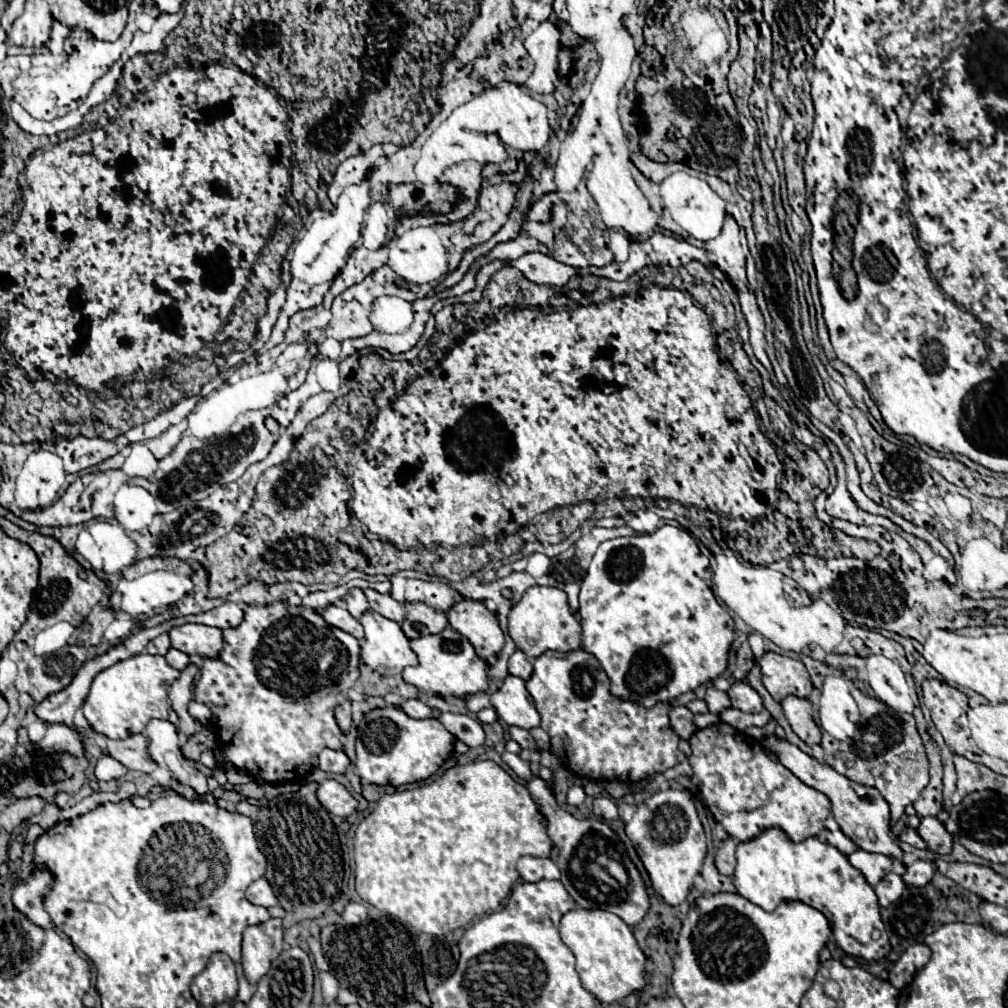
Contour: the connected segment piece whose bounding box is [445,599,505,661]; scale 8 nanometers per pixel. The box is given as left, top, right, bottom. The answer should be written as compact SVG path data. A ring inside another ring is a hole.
M461 599L461 601L457 601L447 613L445 613L447 617L449 617L449 625L455 629L455 631L459 631L463 637L467 637L469 641L471 641L471 645L475 647L475 651L477 651L477 655L481 657L481 659L491 659L491 657L495 657L501 649L503 649L503 631L501 631L501 627L499 627L499 621L497 621L497 617L481 603L481 601L473 601L473 599Z

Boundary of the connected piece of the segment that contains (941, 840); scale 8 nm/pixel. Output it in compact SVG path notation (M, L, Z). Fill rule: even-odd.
M923 817L921 825L917 827L917 833L933 853L939 853L939 855L951 853L953 835L945 829L945 825L937 817Z

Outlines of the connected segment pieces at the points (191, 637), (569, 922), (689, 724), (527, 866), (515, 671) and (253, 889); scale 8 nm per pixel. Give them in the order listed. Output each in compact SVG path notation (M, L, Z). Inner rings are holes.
M185 623L181 627L173 627L169 631L171 647L191 655L199 653L201 657L217 657L223 647L221 629L197 625L197 623Z
M577 907L561 917L559 933L563 943L573 951L577 959L577 973L581 977L583 987L591 991L599 1001L621 1001L629 993L643 989L645 955L639 949L631 927L623 919L603 909Z
M685 705L673 707L669 713L669 719L671 719L671 727L675 729L675 733L681 739L689 739L697 731L697 727L693 723L693 713Z
M525 855L517 861L517 871L523 881L537 883L541 879L559 879L559 867L549 857L533 857Z
M519 649L513 653L513 657L509 659L509 673L515 675L515 677L521 677L521 679L529 679L531 673L533 673L533 665L531 661L525 657L525 653L521 653Z
M265 877L253 881L253 883L247 887L245 897L247 897L251 903L261 905L261 907L279 905L279 901L277 901L277 897L275 897L275 893L273 893L273 889L271 889L271 885L269 885L269 881L267 881Z

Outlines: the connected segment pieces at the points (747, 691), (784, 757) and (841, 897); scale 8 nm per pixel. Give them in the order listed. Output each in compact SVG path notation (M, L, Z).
M735 681L727 695L731 699L731 707L741 709L743 713L759 713L763 709L759 693L747 681Z
M771 735L763 739L762 744L767 752L775 753L777 759L785 767L789 767L789 771L793 771L795 775L799 775L799 779L805 785L809 785L809 787L825 793L831 799L835 821L839 823L841 831L849 839L853 839L861 849L871 851L871 853L883 853L883 855L889 855L893 859L901 859L903 857L903 851L899 849L899 845L887 835L889 833L889 805L881 797L881 793L877 789L861 787L861 785L849 781L847 777L843 777L841 773L837 773L827 763L815 761L813 757L809 757L807 753L803 753L799 747L787 740L778 739L774 735Z
M769 827L757 837L739 843L735 857L733 885L737 893L751 903L765 911L773 911L781 901L803 901L829 919L837 945L847 955L877 961L891 951L873 887L865 881L865 875L859 869L849 865L847 855L833 845L819 841L817 837L793 843L783 829Z

